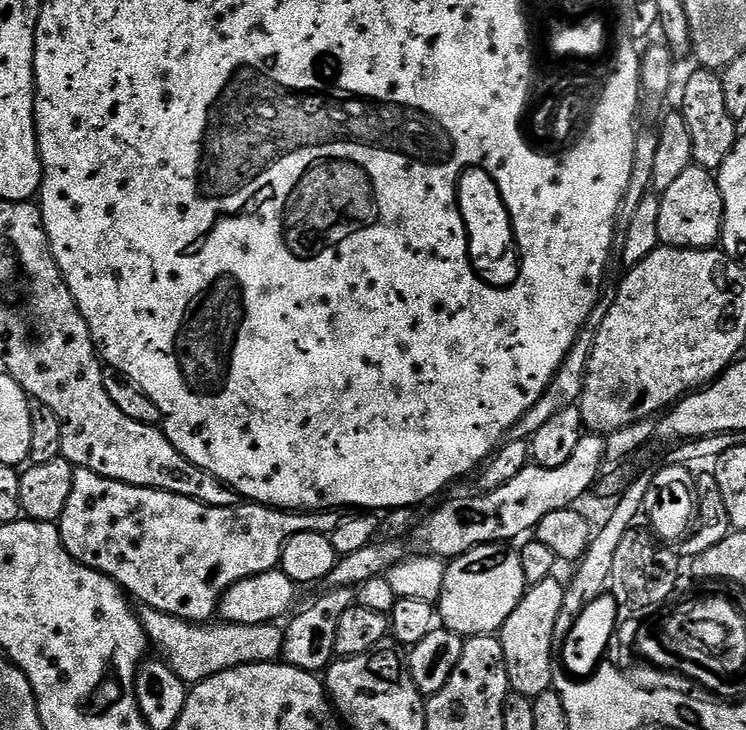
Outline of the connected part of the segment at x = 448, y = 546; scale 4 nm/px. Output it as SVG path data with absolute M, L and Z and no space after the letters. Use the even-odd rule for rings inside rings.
M600 434L581 435L574 454L562 466L541 468L527 466L520 474L510 478L505 485L492 491L481 491L469 500L448 500L428 517L421 519L410 533L415 551L429 556L439 556L445 562L466 554L483 544L516 542L531 533L554 510L571 508L583 495L591 493L605 467L604 446L606 440ZM523 532L528 532L524 533ZM517 539L517 540L516 540ZM516 540L516 541L512 541Z

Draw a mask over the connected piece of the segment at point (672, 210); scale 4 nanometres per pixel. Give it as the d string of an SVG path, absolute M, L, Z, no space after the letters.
M690 167L660 196L658 238L665 248L711 248L722 240L724 199L719 179L705 168Z

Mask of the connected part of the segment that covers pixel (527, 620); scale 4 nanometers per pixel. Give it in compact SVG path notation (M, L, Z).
M555 575L546 582L527 585L524 597L514 606L514 614L506 618L500 627L502 654L506 654L506 674L508 687L512 692L534 698L552 688L552 647L554 646L554 626L558 626L558 614L564 605L563 583L559 584Z

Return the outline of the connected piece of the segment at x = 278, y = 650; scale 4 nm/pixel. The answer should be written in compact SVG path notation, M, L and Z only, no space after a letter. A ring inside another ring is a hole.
M140 604L140 625L148 636L149 645L161 648L163 659L182 678L185 684L195 686L219 672L225 672L247 664L271 664L281 659L284 651L284 628L279 623L242 626L212 622L205 626L200 622L183 620Z

